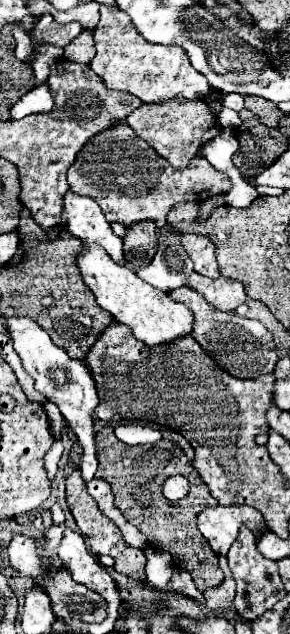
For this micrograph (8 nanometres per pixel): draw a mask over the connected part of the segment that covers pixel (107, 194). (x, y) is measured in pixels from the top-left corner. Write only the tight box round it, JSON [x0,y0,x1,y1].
[68,122,230,228]

